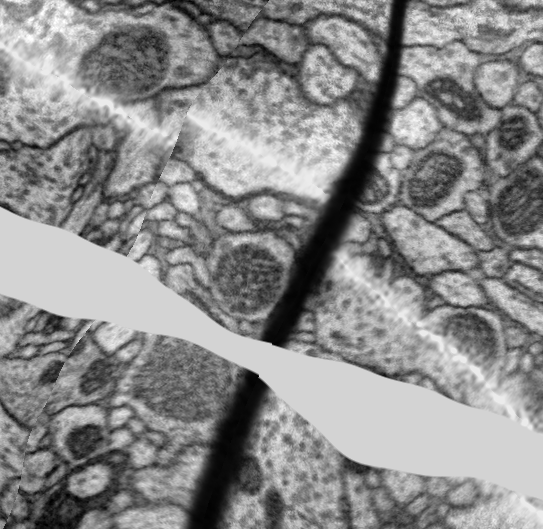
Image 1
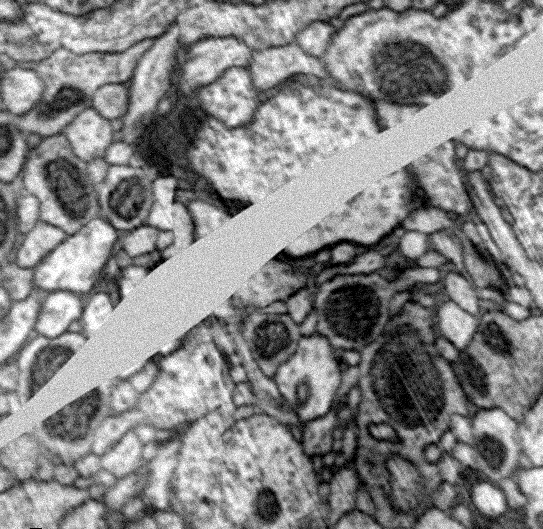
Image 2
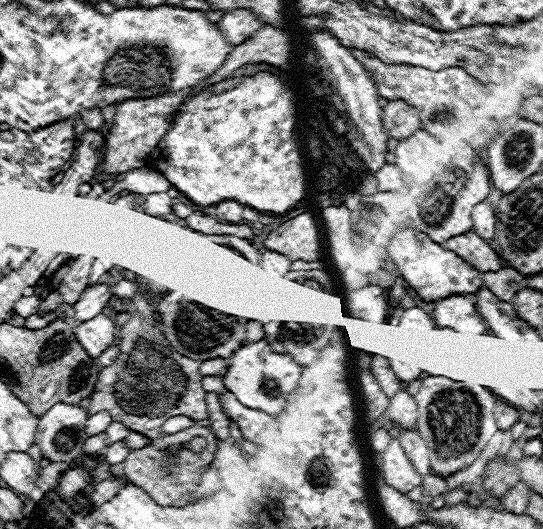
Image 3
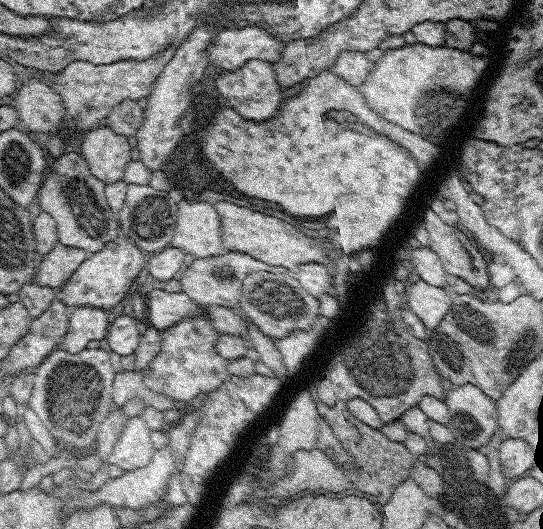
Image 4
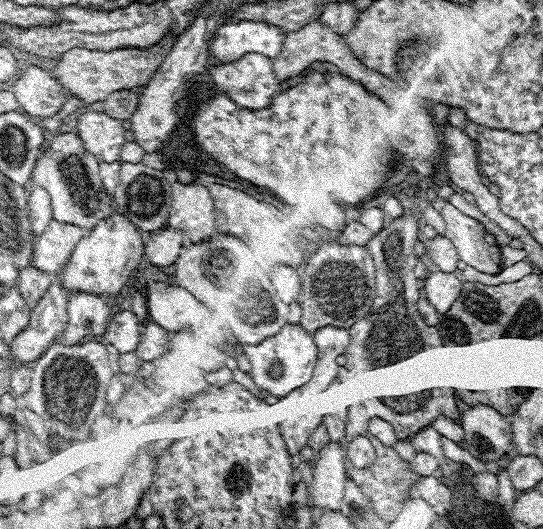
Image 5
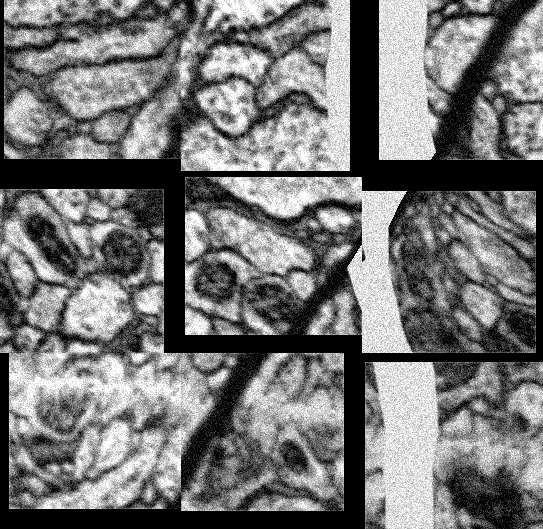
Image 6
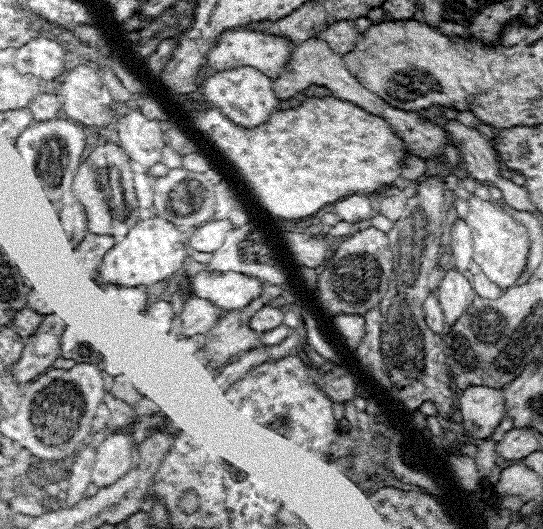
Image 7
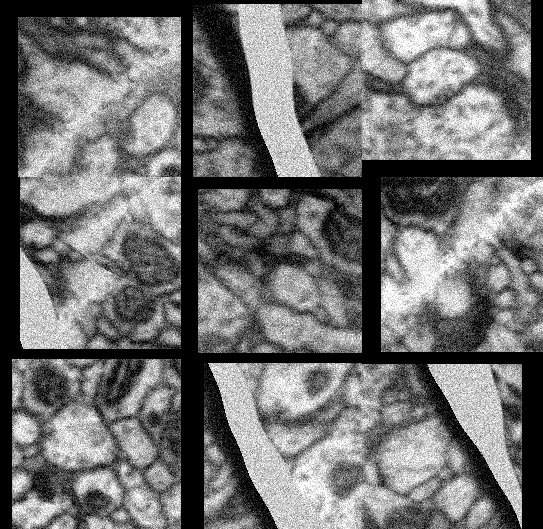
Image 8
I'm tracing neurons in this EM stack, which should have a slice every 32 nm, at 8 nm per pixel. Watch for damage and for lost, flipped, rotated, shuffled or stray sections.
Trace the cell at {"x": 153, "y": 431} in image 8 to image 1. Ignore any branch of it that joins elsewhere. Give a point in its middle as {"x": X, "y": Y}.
{"x": 477, "y": 205}

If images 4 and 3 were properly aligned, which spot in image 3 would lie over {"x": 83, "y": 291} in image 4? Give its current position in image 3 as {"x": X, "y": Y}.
{"x": 453, "y": 278}

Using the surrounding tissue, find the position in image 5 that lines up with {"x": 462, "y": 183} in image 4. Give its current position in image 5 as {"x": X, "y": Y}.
{"x": 480, "y": 176}

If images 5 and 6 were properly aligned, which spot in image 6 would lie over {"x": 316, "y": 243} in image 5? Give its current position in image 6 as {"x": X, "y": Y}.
{"x": 322, "y": 244}

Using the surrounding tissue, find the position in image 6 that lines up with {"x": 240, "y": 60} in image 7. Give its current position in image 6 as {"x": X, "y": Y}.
{"x": 230, "y": 70}

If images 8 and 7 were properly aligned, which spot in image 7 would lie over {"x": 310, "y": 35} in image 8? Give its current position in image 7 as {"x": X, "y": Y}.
{"x": 381, "y": 32}

